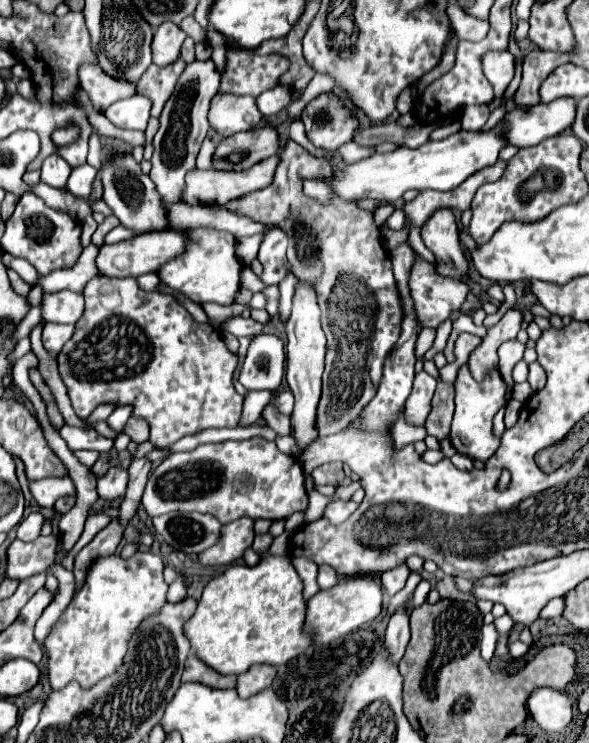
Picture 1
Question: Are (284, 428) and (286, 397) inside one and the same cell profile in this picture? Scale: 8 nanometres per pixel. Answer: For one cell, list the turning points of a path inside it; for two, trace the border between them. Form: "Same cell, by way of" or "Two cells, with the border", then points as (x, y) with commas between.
Two cells, with the border (280, 389), (280, 393), (275, 399), (276, 407), (280, 409), (282, 413), (290, 415)

